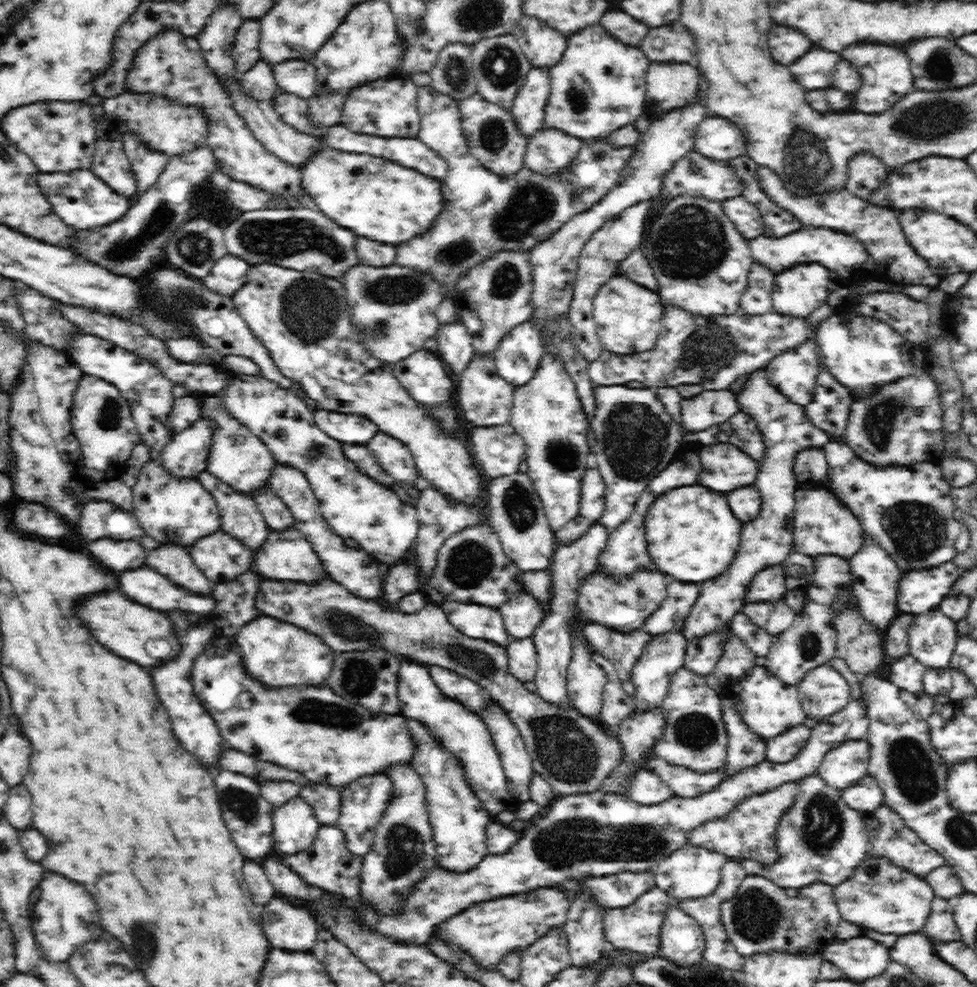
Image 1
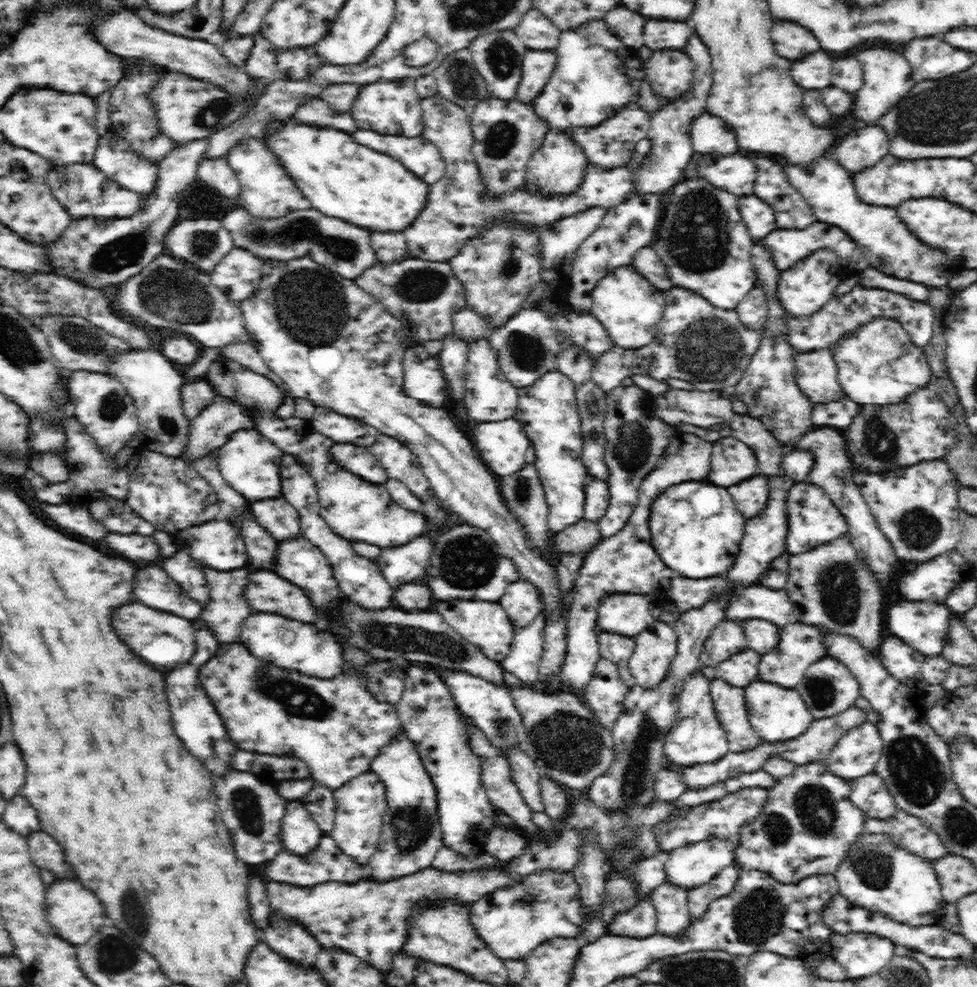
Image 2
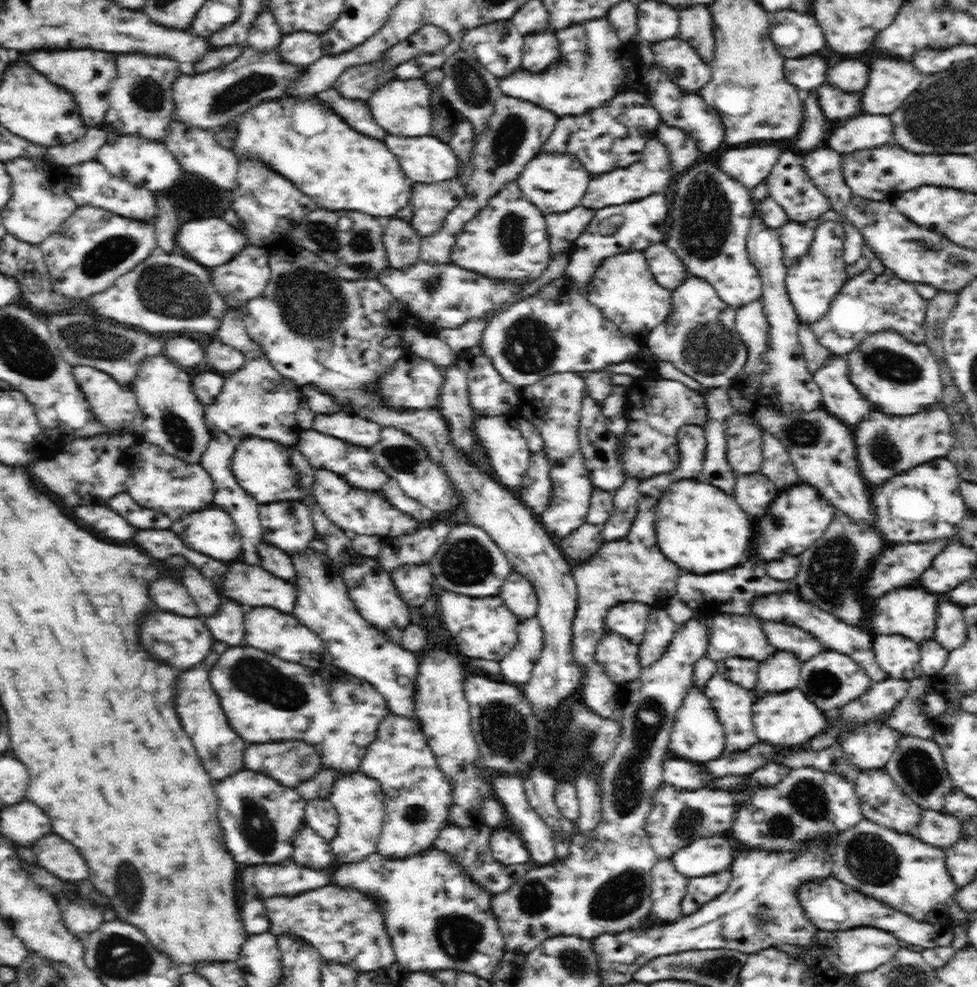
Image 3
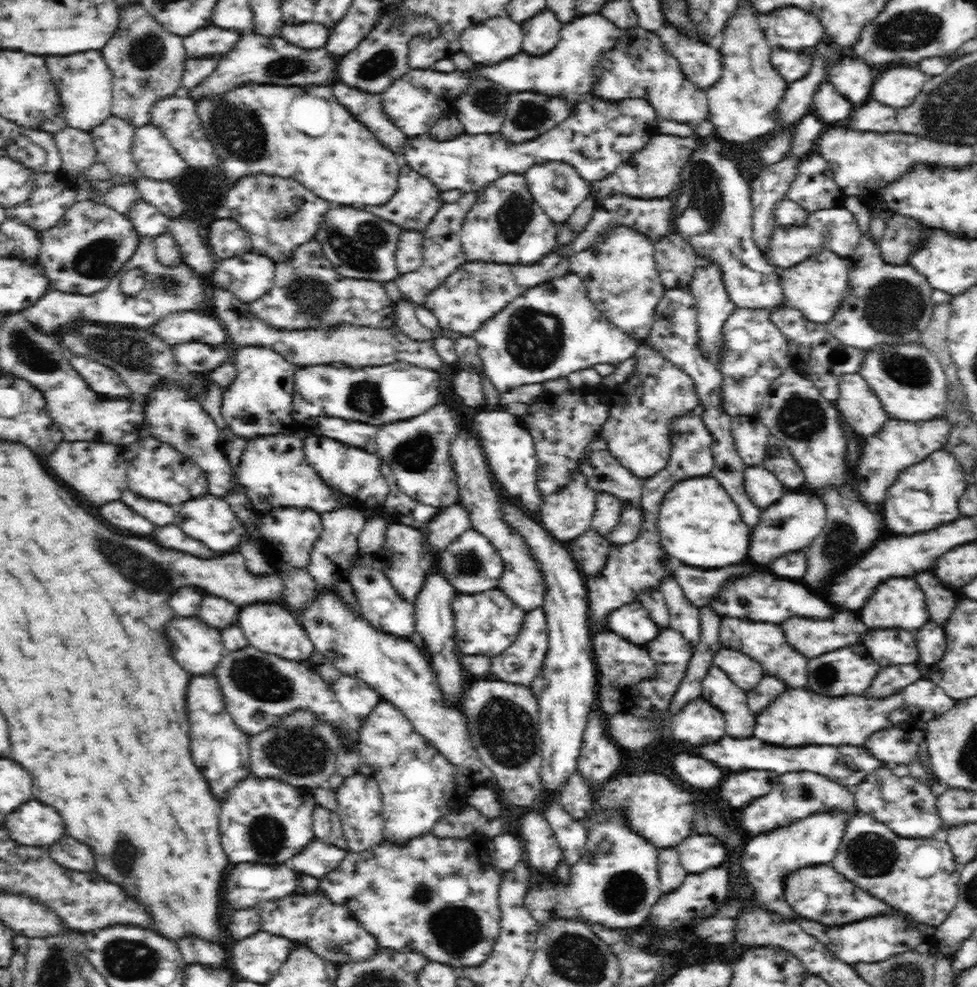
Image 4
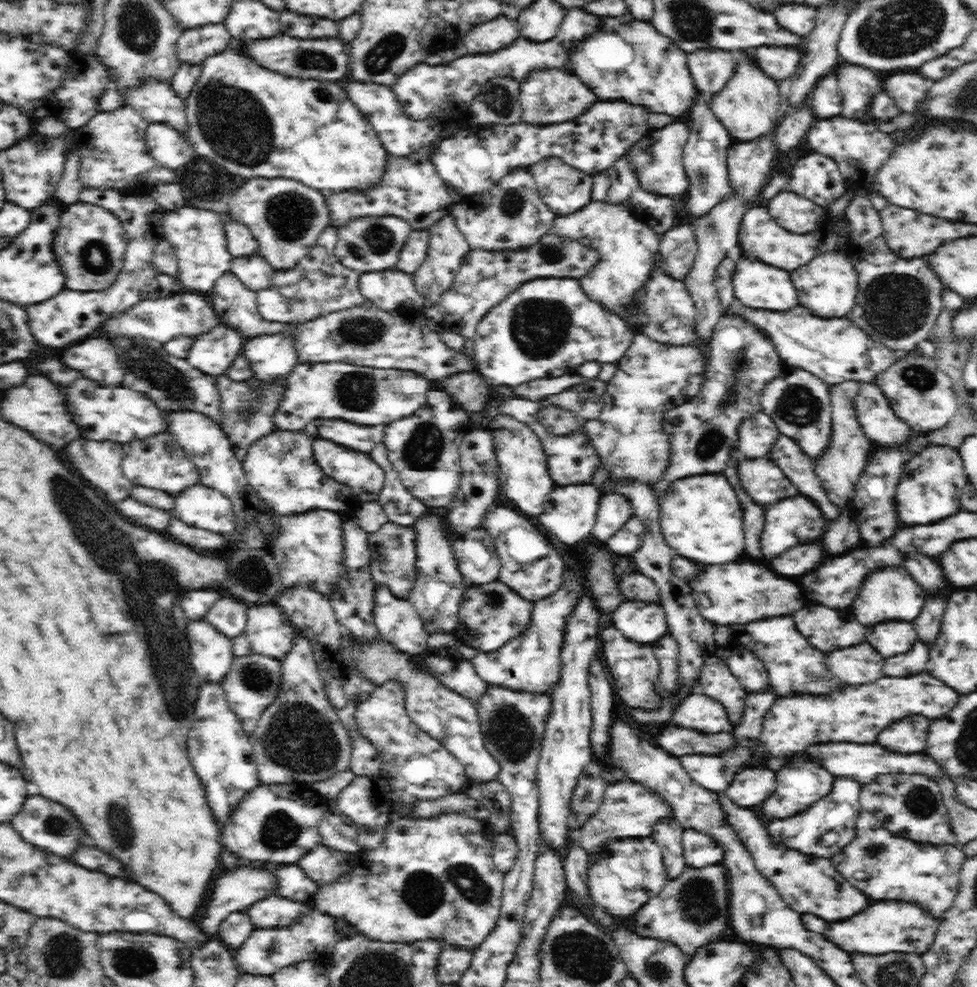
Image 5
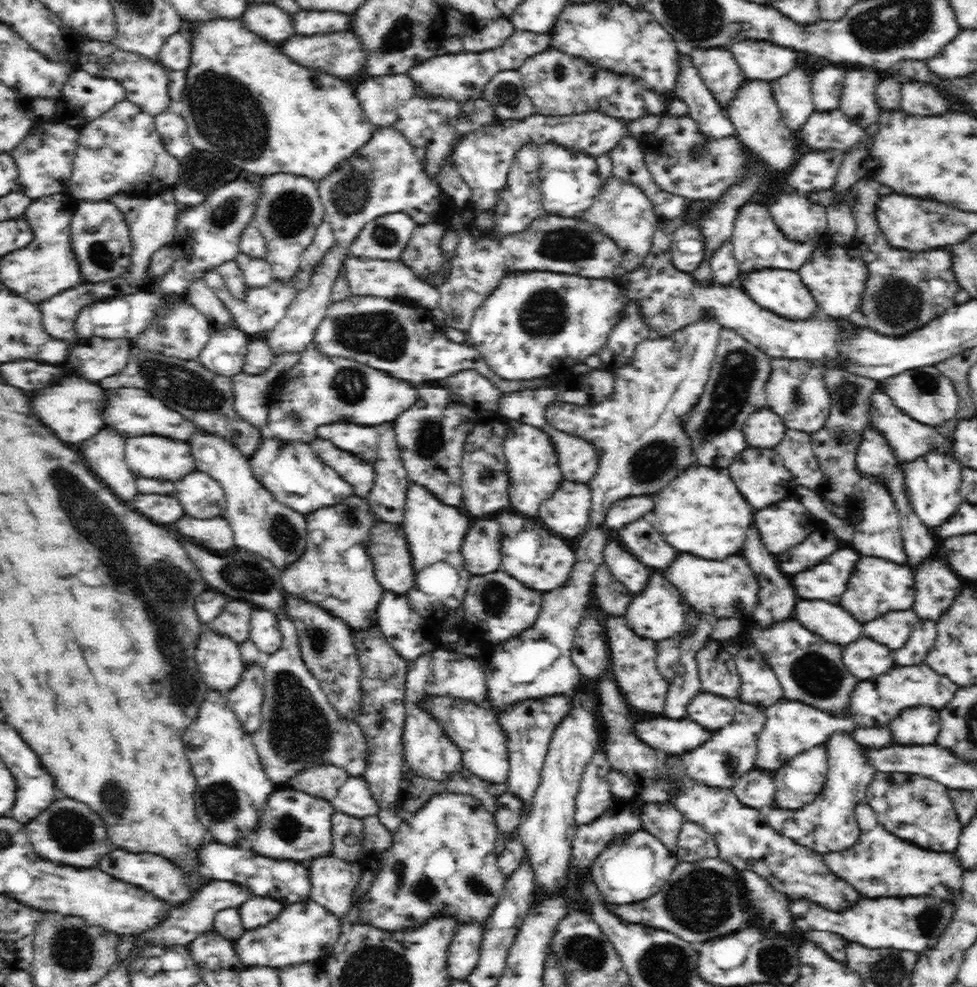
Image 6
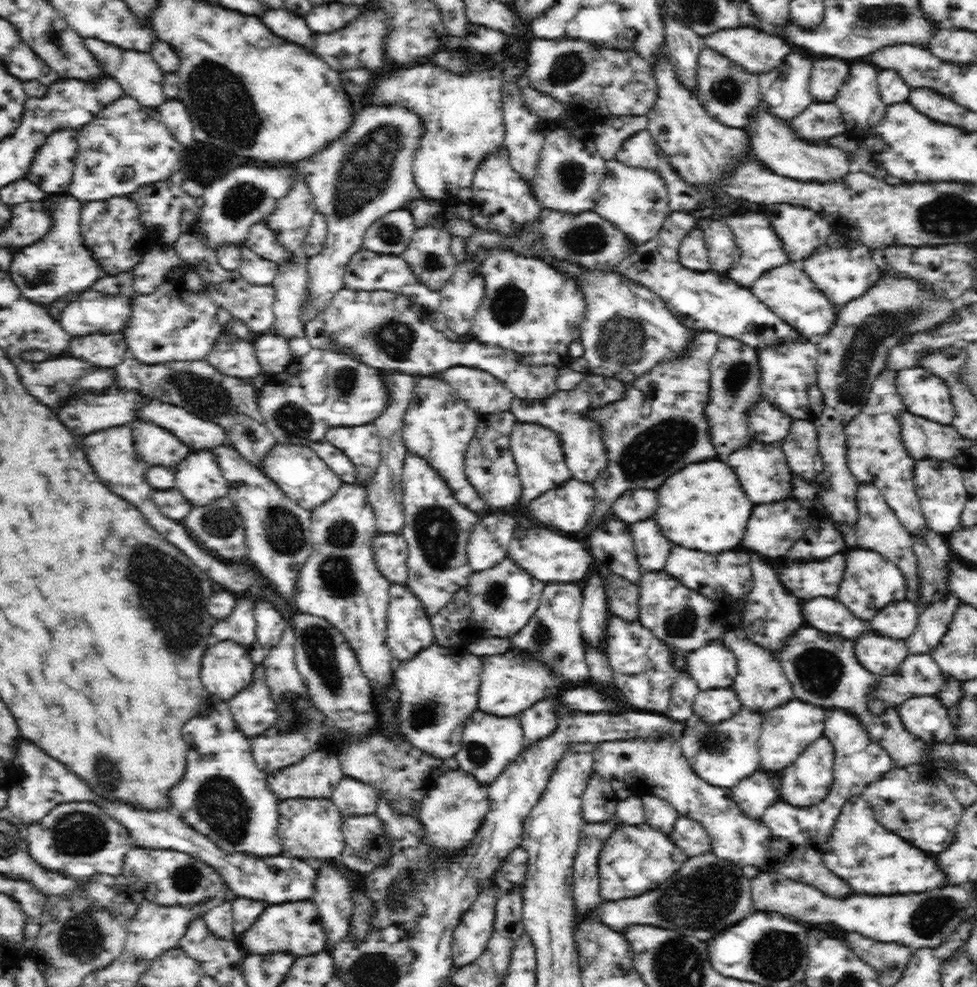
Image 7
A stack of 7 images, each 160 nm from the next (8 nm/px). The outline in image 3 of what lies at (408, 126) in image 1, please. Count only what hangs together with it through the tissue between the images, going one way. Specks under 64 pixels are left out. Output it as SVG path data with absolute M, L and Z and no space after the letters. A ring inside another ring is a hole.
M420 78L394 79L381 86L372 97L368 98L369 106L375 116L376 122L384 128L389 135L400 137L429 136L433 132L433 109L430 100L432 94L440 87L438 82L428 82Z

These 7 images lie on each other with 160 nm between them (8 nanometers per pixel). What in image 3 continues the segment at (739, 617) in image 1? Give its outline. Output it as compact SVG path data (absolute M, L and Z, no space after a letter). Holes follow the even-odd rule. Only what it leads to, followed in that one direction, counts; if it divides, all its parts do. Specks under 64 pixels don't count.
M766 621L762 624L771 644L780 651L796 656L799 663L808 662L814 656L828 650L814 634L804 630L800 625Z

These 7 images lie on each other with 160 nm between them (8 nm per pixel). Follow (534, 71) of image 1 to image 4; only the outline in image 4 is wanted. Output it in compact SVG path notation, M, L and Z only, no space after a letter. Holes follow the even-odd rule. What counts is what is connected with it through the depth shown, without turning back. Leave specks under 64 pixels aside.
M544 8L520 25L523 32L521 50L532 55L540 55L551 51L560 40L563 22L558 20L552 9Z

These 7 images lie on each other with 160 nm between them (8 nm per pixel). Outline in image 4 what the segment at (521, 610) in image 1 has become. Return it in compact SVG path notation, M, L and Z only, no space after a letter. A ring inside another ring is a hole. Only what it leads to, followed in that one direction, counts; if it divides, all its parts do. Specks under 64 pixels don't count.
M460 430L458 438L452 441L450 456L456 477L458 477L459 502L468 509L470 520L476 531L495 546L497 554L504 563L504 573L500 577L499 590L527 612L543 607L547 595L547 581L543 574L542 563L536 559L524 535L504 519L502 500L492 488L492 478L490 478L492 472L479 439L470 436L468 430Z

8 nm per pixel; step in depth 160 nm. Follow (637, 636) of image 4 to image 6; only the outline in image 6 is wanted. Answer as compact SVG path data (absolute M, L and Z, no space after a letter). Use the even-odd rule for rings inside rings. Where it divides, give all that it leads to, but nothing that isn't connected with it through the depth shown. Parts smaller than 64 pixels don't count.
M656 572L650 574L644 590L634 595L624 616L639 636L656 642L689 638L692 632L696 632L696 628L699 627L704 617L696 608L687 604L678 588L675 588L662 574L656 574Z

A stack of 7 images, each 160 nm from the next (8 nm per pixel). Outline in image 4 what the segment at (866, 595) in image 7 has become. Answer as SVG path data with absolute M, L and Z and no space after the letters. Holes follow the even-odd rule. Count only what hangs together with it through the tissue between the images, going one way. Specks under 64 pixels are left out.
M892 576L886 582L878 584L872 596L860 608L860 620L872 629L902 628L908 631L918 630L928 619L929 611L924 600L924 592L912 578Z

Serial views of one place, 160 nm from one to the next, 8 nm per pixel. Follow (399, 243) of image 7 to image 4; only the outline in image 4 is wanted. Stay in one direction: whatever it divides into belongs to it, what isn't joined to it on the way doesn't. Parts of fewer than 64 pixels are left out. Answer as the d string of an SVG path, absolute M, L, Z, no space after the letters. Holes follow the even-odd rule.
M342 206L342 210L331 208L320 224L318 235L314 240L322 244L322 251L336 267L340 275L348 278L385 281L394 280L400 275L395 261L396 248L404 230L399 224L388 222L371 212L356 206Z

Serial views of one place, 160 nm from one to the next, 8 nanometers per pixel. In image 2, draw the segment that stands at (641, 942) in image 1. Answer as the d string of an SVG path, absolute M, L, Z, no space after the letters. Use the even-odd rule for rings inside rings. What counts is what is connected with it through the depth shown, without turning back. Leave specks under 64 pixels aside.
M648 896L643 898L638 907L616 916L615 922L608 928L609 934L633 937L650 936L656 932L656 911Z

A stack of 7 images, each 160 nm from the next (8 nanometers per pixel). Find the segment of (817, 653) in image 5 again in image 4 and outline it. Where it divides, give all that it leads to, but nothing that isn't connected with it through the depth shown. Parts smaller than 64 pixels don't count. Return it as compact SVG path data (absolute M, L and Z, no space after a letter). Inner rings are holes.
M722 618L720 639L722 647L744 652L744 654L761 664L766 675L780 678L788 688L806 689L806 686L808 686L809 658L798 652L798 650L792 650L792 644L786 640L786 634L780 624Z

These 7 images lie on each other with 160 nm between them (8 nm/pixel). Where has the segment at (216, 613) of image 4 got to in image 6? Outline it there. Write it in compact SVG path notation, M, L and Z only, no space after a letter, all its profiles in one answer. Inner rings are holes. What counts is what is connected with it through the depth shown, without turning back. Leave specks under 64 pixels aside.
M230 600L228 605L210 624L204 628L243 644L249 640L250 622L254 606L249 602Z

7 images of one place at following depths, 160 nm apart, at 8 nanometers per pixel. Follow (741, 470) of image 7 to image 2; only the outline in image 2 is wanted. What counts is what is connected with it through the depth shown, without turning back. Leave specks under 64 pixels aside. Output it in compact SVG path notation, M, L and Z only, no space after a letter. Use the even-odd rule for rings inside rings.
M762 474L728 486L728 492L736 502L736 508L746 518L756 518L766 508L770 498L769 490L768 479Z

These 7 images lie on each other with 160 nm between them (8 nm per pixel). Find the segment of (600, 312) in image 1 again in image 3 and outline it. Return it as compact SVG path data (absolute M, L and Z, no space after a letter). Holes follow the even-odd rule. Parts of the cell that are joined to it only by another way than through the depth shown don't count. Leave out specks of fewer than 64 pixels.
M630 249L600 259L586 286L586 293L588 300L595 304L606 318L616 324L623 333L629 334L641 342L660 323L664 322L671 312L672 291L658 284L648 265L646 253L642 249Z

